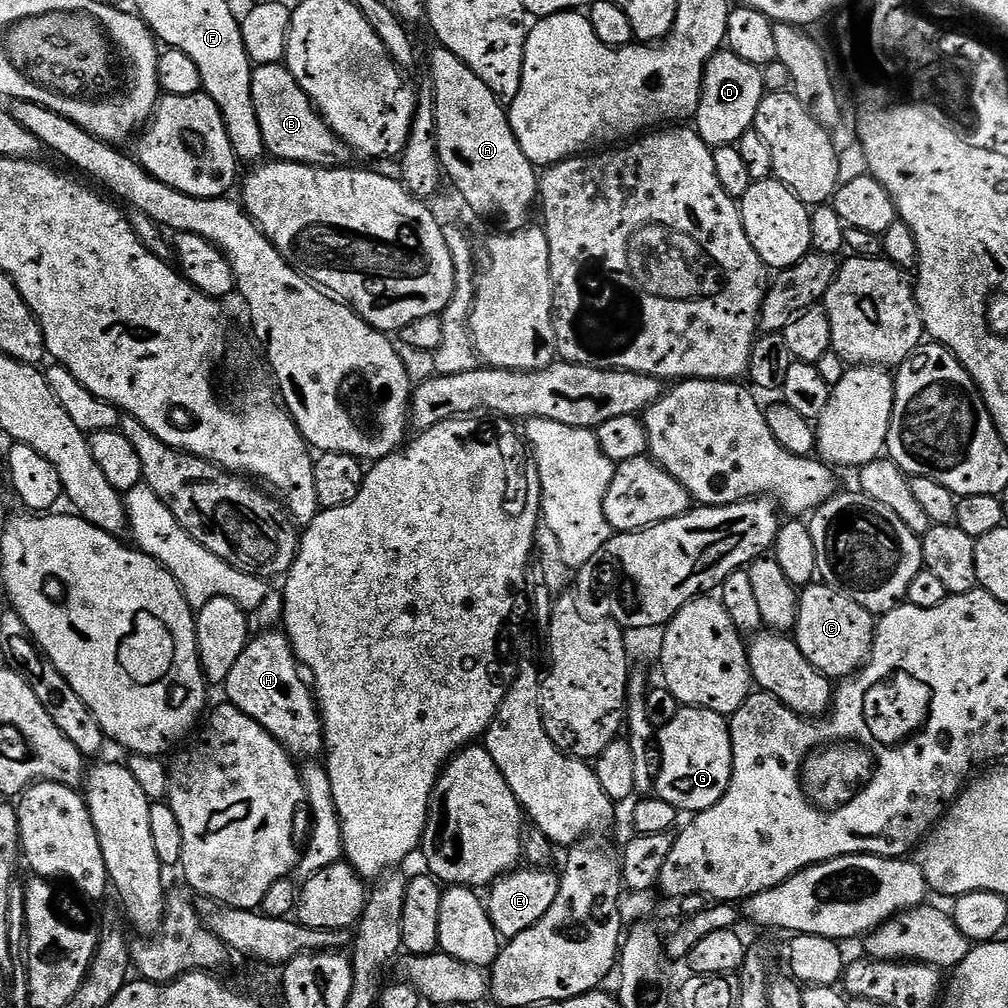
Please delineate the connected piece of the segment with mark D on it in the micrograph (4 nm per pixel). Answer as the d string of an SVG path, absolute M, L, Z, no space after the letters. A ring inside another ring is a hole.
M721 50L708 59L708 65L704 71L704 85L700 95L700 105L694 117L694 127L701 138L713 149L739 145L742 134L753 131L758 106L764 101L765 95L763 71L757 65L738 58L730 50Z

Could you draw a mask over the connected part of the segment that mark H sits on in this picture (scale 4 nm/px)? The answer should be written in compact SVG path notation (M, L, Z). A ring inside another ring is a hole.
M264 630L259 634L261 636L253 635L249 639L238 662L234 662L226 682L222 685L222 692L228 695L225 696L227 703L242 710L242 714L254 718L254 722L258 722L258 726L265 728L288 751L289 756L300 762L315 761L319 757L316 755L324 752L324 725L316 707L313 689L302 671L300 661L294 654L292 643L288 641L283 631Z

